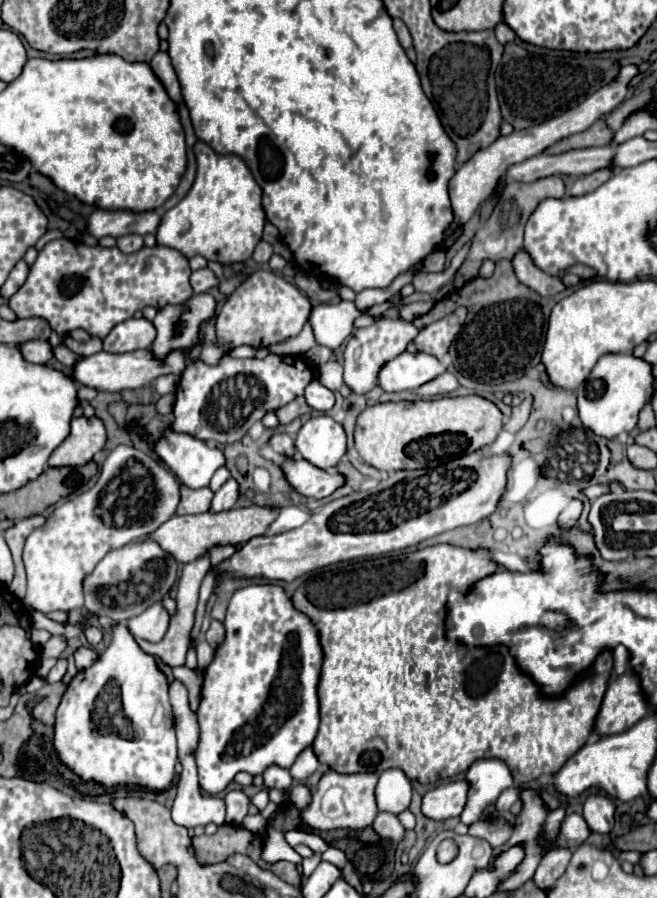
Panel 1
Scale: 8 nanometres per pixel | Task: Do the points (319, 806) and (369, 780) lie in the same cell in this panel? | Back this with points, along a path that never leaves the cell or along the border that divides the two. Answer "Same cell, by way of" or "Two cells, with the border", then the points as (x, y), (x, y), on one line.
Same cell, by way of (317, 802), (326, 783)

